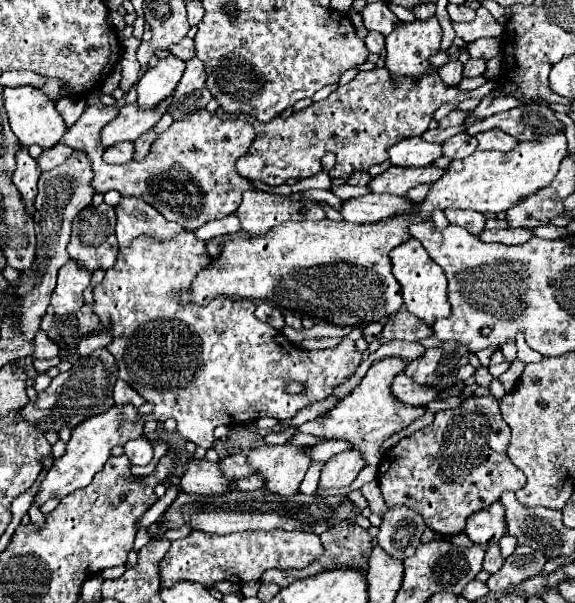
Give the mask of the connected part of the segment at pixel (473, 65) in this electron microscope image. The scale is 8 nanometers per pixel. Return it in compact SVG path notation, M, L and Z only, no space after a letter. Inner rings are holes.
M469 59L465 63L465 69L463 69L463 77L477 77L477 75L483 75L487 69L487 61L479 61L479 59Z

